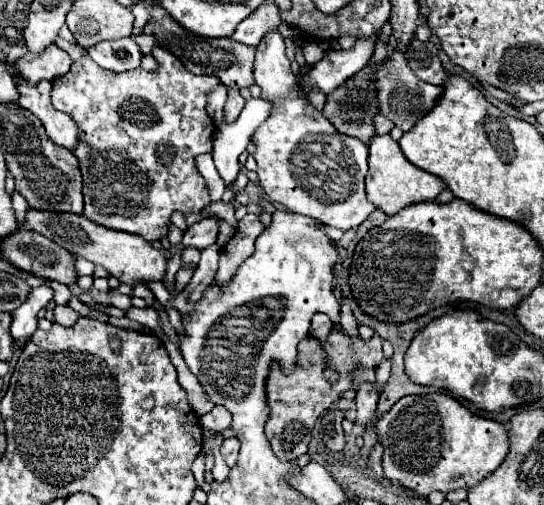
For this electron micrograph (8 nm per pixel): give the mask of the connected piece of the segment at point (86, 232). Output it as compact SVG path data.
M27 208L23 228L39 232L45 238L61 244L65 250L73 252L73 256L83 256L91 260L95 266L103 266L111 276L115 276L123 284L135 286L139 284L139 280L145 280L145 282L163 280L165 266L167 266L165 252L153 248L141 236L101 228L101 224L91 222L81 214L61 214L61 212L49 212L49 210L33 210L33 208Z

